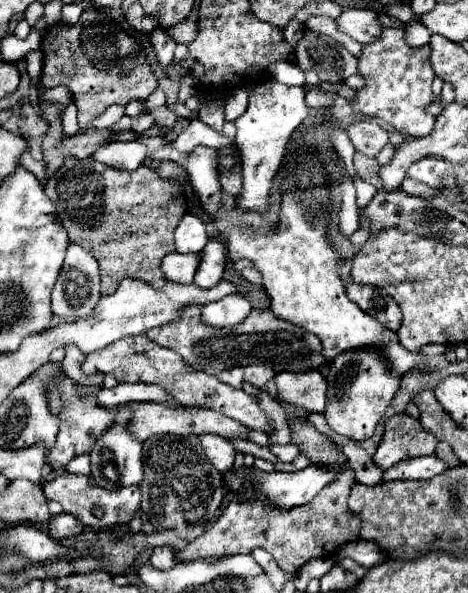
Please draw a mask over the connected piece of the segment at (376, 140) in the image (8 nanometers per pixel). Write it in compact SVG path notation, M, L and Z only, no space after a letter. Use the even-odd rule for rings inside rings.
M359 121L347 129L351 143L357 151L367 157L377 157L379 151L389 143L389 133L375 121Z

